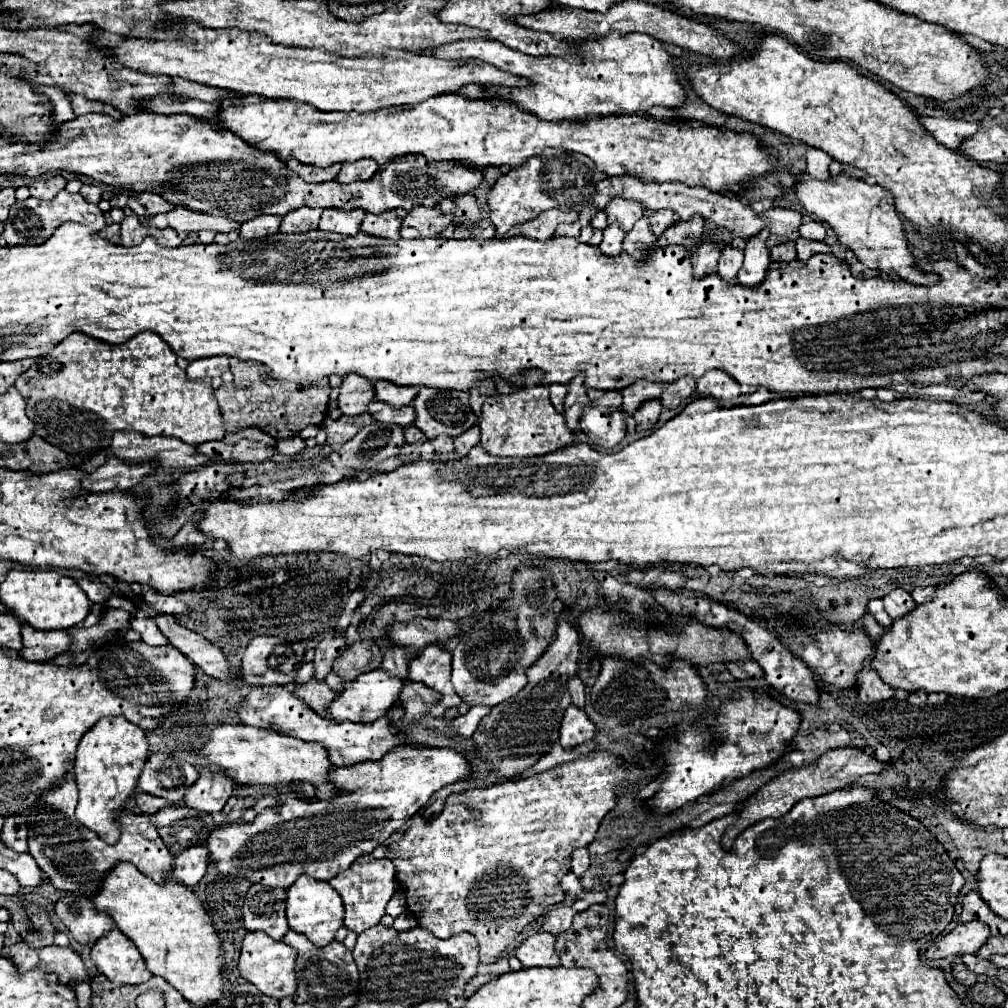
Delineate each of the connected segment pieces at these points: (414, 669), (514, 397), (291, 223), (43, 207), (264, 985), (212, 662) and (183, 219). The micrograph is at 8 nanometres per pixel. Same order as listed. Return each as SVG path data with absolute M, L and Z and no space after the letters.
M424 647L410 661L408 679L420 681L432 691L440 693L440 705L458 707L462 699L456 695L450 683L450 661L452 661L452 655L442 647Z
M539 369L528 370L524 373L524 387L518 387L508 395L496 393L486 397L480 415L480 445L488 449L490 455L534 457L546 455L576 441L574 433L566 427L564 417L552 407L548 385L541 383L543 377L544 373Z
M300 207L300 209L290 211L288 215L282 217L280 231L282 233L304 233L304 231L312 231L312 229L318 227L320 215L322 215L322 209Z
M62 189L50 201L28 197L26 201L14 205L12 211L10 211L8 221L4 223L4 243L6 245L36 245L36 243L42 243L44 239L48 239L48 235L52 235L54 227L60 225L60 223L64 223L64 221L76 221L76 223L88 225L94 231L102 231L106 227L104 215L98 209L98 205L86 203L80 193L72 195L66 189Z
M248 931L244 937L244 943L242 943L242 951L240 951L238 971L246 981L256 985L260 989L260 993L274 997L274 999L282 999L286 995L294 995L294 991L296 991L294 961L296 961L296 949L292 949L290 945L276 941L264 933Z
M158 613L158 615L152 615L152 619L158 625L158 629L168 637L168 641L176 649L180 649L188 659L192 659L192 663L202 667L204 673L208 673L216 679L230 679L232 677L230 665L228 665L226 657L222 655L220 647L212 645L202 635L182 627L174 615Z
M130 197L128 199L128 207L140 217L140 221L144 225L152 225L152 227L172 227L178 233L190 233L190 231L202 231L202 229L210 229L210 231L230 231L230 229L238 229L240 225L224 219L224 217L212 217L206 213L198 213L186 207L174 207L172 211L164 213L164 215L146 215L144 213L144 205L136 199Z

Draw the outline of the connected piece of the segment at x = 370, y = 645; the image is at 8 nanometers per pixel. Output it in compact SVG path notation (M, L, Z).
M364 639L364 641L356 641L350 647L346 647L342 651L342 655L334 661L332 671L342 679L342 681L352 681L356 679L360 673L368 673L380 667L384 655L382 649L378 647L378 643L374 639Z

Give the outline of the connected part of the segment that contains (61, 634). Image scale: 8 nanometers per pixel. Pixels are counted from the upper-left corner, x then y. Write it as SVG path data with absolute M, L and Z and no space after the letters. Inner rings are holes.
M22 623L22 649L20 657L26 661L50 661L68 649L66 631L38 631Z

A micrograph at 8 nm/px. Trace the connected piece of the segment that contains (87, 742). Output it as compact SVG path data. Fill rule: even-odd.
M104 717L92 729L88 729L76 749L74 761L74 775L78 785L78 805L76 805L76 819L84 823L88 829L100 833L106 843L114 843L116 835L120 835L120 827L114 823L114 813L124 809L128 797L136 791L136 779L148 759L148 739L144 731L124 719L118 717Z

